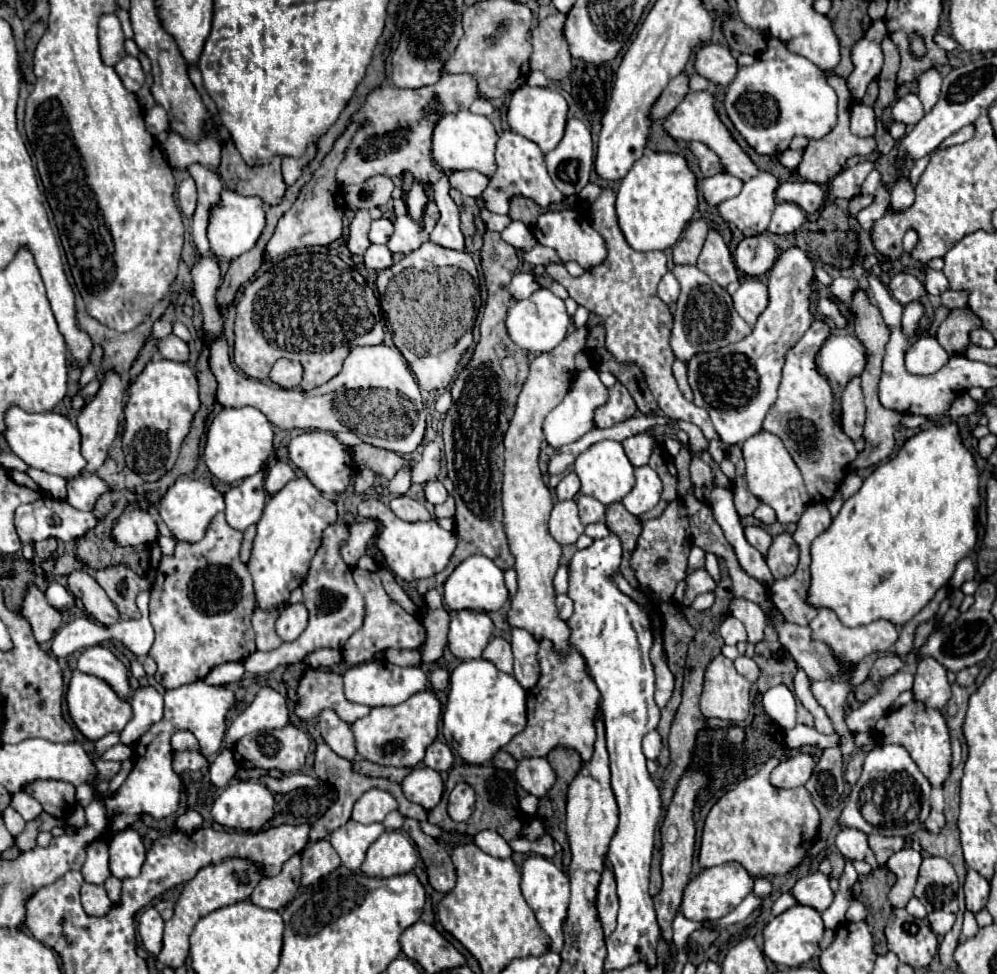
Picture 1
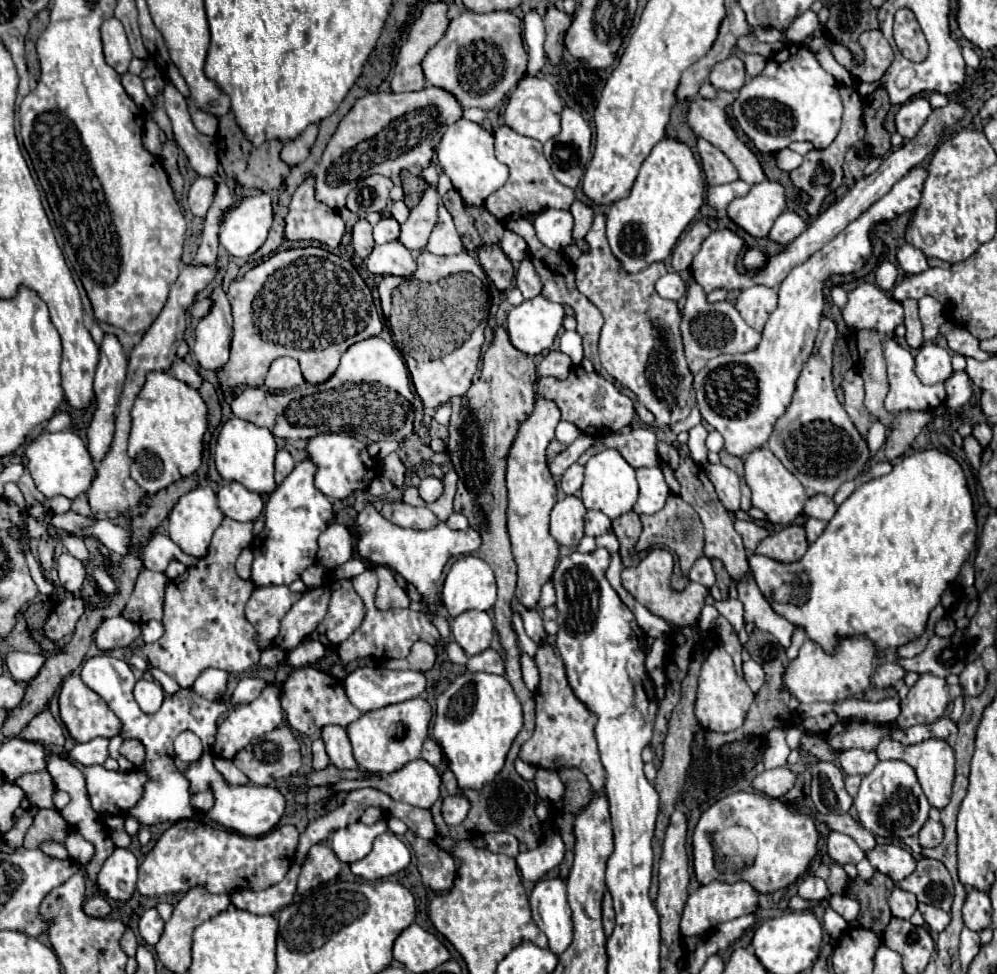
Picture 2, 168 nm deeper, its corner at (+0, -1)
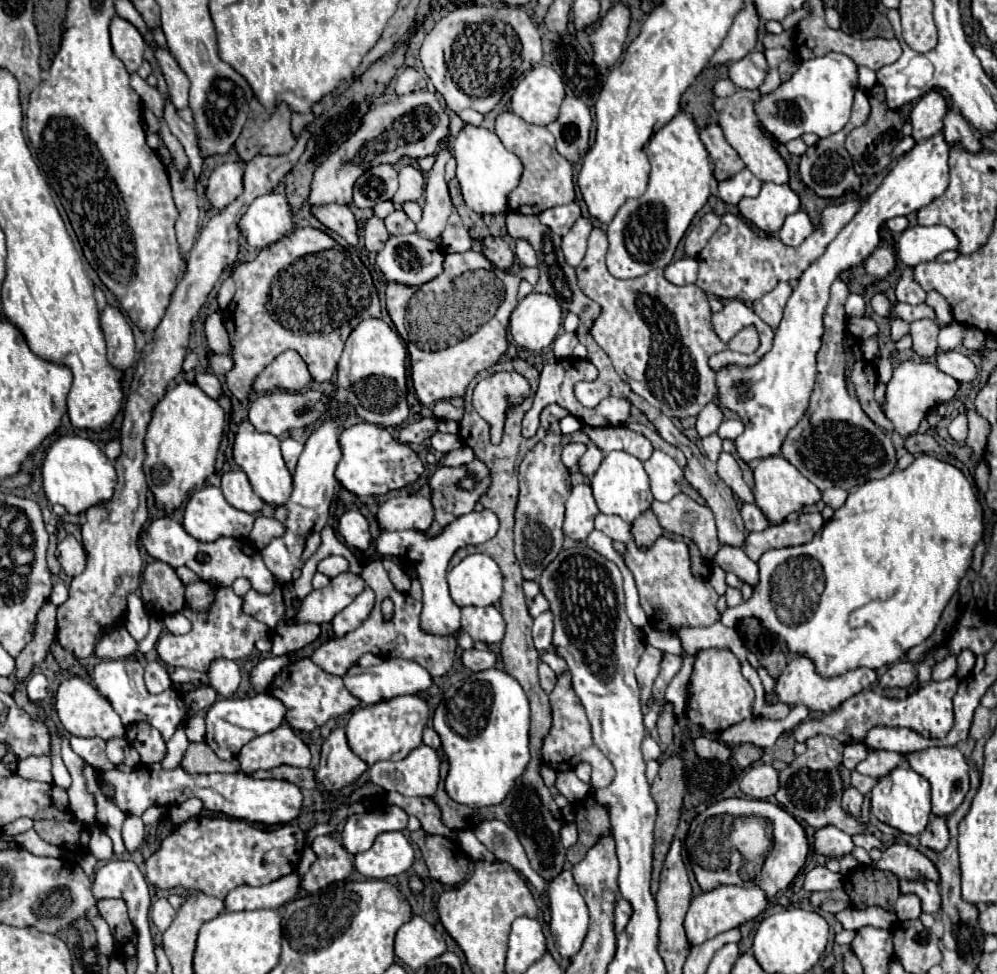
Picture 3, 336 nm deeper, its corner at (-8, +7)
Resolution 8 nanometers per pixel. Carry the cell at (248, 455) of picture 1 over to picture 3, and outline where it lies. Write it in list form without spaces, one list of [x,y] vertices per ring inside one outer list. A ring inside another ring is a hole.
[[[245,419],[237,433],[235,433],[235,443],[233,443],[233,461],[247,473],[253,491],[265,501],[265,503],[273,503],[273,505],[283,505],[293,489],[291,483],[291,473],[283,463],[281,457],[281,441],[271,435],[271,433],[261,433],[255,431],[255,427],[249,423],[249,419]]]

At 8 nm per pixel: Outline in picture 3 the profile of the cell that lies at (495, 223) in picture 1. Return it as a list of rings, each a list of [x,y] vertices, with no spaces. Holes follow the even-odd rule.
[[[517,239],[517,241],[515,241],[515,255],[519,257],[519,261],[521,261],[523,265],[537,265],[535,249],[533,249],[525,239]]]

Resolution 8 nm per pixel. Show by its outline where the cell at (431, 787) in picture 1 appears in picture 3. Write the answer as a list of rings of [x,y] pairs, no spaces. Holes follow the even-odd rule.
[[[421,745],[401,761],[377,761],[367,773],[385,791],[399,791],[407,797],[433,797],[439,785],[439,765],[437,751]]]

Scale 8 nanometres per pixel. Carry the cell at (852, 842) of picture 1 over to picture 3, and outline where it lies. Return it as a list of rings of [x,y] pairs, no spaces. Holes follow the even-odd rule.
[[[823,827],[815,833],[815,851],[823,853],[829,859],[841,859],[843,855],[849,855],[855,849],[855,843],[851,835],[837,827]]]

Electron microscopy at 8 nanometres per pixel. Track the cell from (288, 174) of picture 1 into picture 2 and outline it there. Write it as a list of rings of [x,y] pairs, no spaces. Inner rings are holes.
[[[317,123],[309,125],[297,139],[293,141],[285,141],[283,143],[283,151],[281,151],[281,159],[287,163],[287,165],[297,165],[301,163],[303,159],[307,159],[309,151],[311,151],[311,145],[315,141],[315,135],[317,135]]]

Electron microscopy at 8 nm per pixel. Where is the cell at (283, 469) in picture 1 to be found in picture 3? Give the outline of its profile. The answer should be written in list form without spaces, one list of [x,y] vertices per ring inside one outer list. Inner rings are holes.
[[[291,437],[283,439],[283,443],[281,443],[281,453],[283,453],[283,459],[285,459],[289,471],[295,471],[295,465],[297,465],[297,459],[299,459],[301,451],[303,451],[303,445],[301,445],[299,441],[295,441],[295,439],[291,439]]]

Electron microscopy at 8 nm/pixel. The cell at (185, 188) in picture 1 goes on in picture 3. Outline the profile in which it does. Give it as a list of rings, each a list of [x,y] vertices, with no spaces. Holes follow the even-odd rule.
[[[223,163],[215,167],[209,175],[207,187],[205,187],[205,197],[207,203],[215,209],[227,207],[241,191],[243,191],[243,167],[241,163]]]

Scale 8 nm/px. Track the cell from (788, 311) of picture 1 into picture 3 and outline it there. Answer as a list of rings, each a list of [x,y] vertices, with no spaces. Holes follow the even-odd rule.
[[[943,133],[933,135],[931,139],[919,141],[899,163],[889,171],[879,189],[863,203],[861,211],[843,227],[843,231],[829,243],[825,253],[803,271],[793,287],[793,293],[785,305],[783,319],[775,331],[773,347],[759,363],[741,367],[729,363],[721,367],[717,375],[717,397],[723,409],[729,409],[739,415],[745,431],[735,439],[737,453],[745,463],[751,463],[761,457],[777,455],[781,443],[791,427],[807,411],[809,395],[815,383],[817,351],[823,337],[823,313],[829,301],[829,287],[839,277],[841,271],[861,265],[879,245],[879,227],[897,215],[917,213],[921,207],[929,205],[939,197],[949,183],[949,145],[943,139]]]

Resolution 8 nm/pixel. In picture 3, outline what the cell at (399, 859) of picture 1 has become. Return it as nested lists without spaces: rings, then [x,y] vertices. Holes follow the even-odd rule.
[[[401,831],[381,833],[373,847],[355,855],[355,867],[369,879],[385,879],[407,871],[415,861],[415,851]]]

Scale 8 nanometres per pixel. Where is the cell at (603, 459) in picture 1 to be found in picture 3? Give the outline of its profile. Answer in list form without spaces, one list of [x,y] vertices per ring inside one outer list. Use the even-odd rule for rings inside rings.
[[[611,451],[603,457],[601,467],[591,479],[591,489],[601,513],[619,515],[627,523],[631,523],[635,517],[647,511],[653,501],[653,495],[649,491],[649,477],[643,469],[643,463],[625,451]]]

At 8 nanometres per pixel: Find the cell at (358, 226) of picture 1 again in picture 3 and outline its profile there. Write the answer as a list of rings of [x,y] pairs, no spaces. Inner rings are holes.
[[[373,215],[363,227],[363,239],[365,239],[365,249],[369,253],[377,253],[385,245],[385,241],[389,239],[389,233],[383,225],[383,219]]]

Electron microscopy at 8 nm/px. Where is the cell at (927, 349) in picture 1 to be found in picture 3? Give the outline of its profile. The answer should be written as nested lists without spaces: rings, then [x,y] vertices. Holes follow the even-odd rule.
[[[953,349],[953,351],[937,351],[935,359],[937,359],[939,371],[951,375],[951,377],[957,379],[959,383],[963,383],[963,381],[973,381],[975,375],[977,375],[977,369],[975,369],[973,361],[971,361],[967,355],[955,351],[955,349]]]

